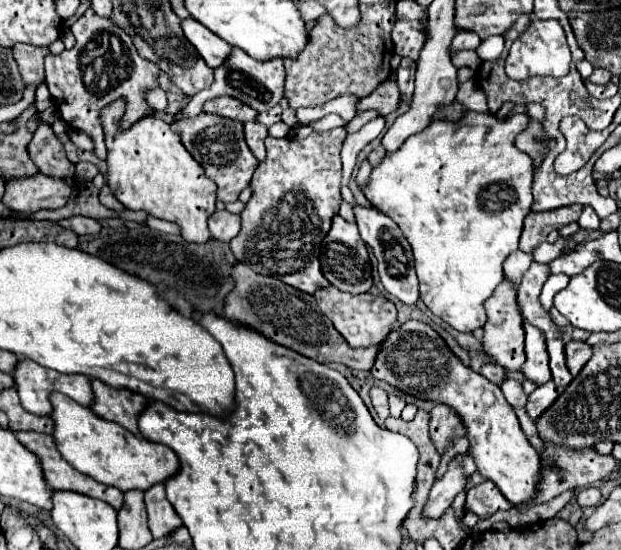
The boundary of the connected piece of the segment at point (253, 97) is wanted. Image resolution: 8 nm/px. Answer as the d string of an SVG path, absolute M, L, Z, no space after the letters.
M233 48L231 56L227 56L227 60L219 68L215 68L215 84L209 90L203 90L203 92L195 94L191 98L191 102L183 108L183 114L179 114L177 118L201 114L203 112L203 104L207 100L213 100L213 98L219 98L219 96L237 98L243 104L255 108L257 112L265 112L271 106L279 104L279 100L283 98L283 82L285 82L285 70L283 70L283 62L281 60L259 62L259 60L251 60L251 56L247 56L247 52L243 52L241 48Z

